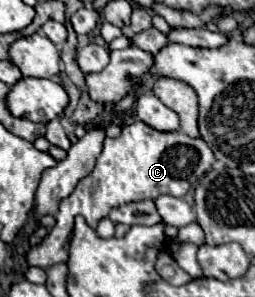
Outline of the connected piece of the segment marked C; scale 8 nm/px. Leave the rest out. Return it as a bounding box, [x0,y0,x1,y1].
[27,120,215,268]

